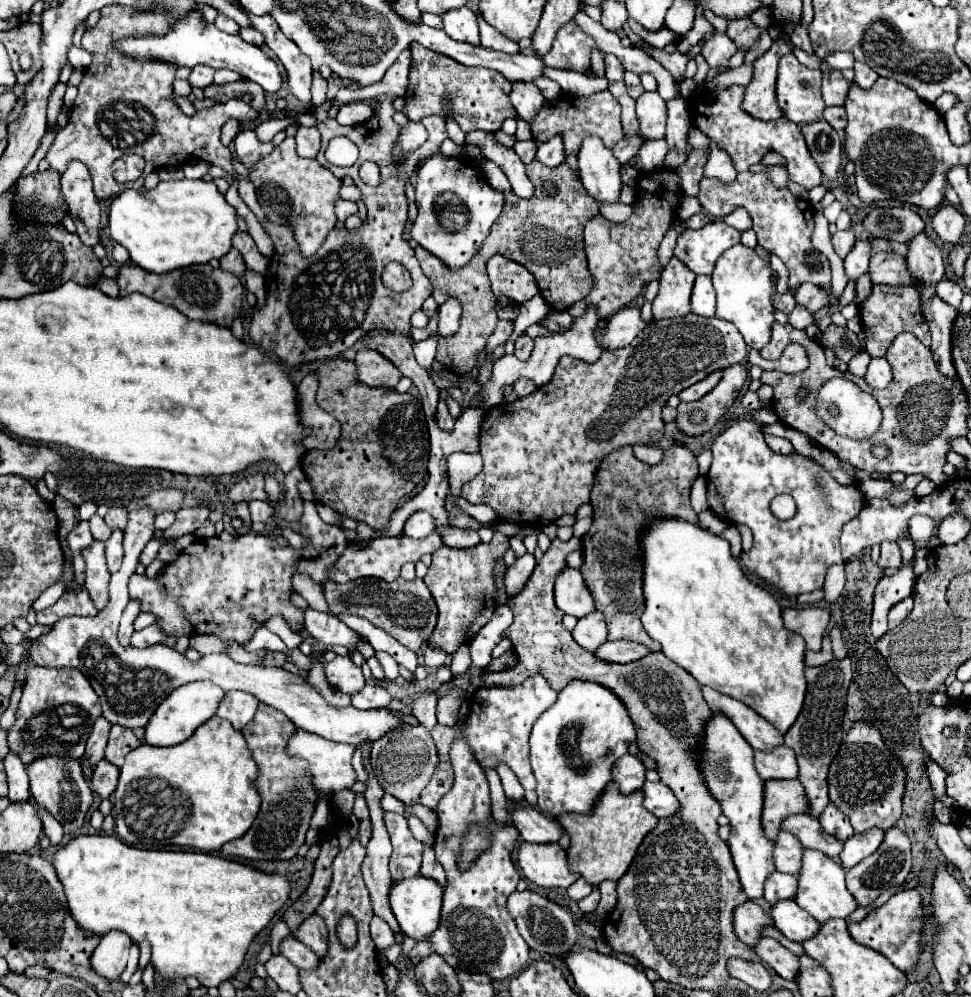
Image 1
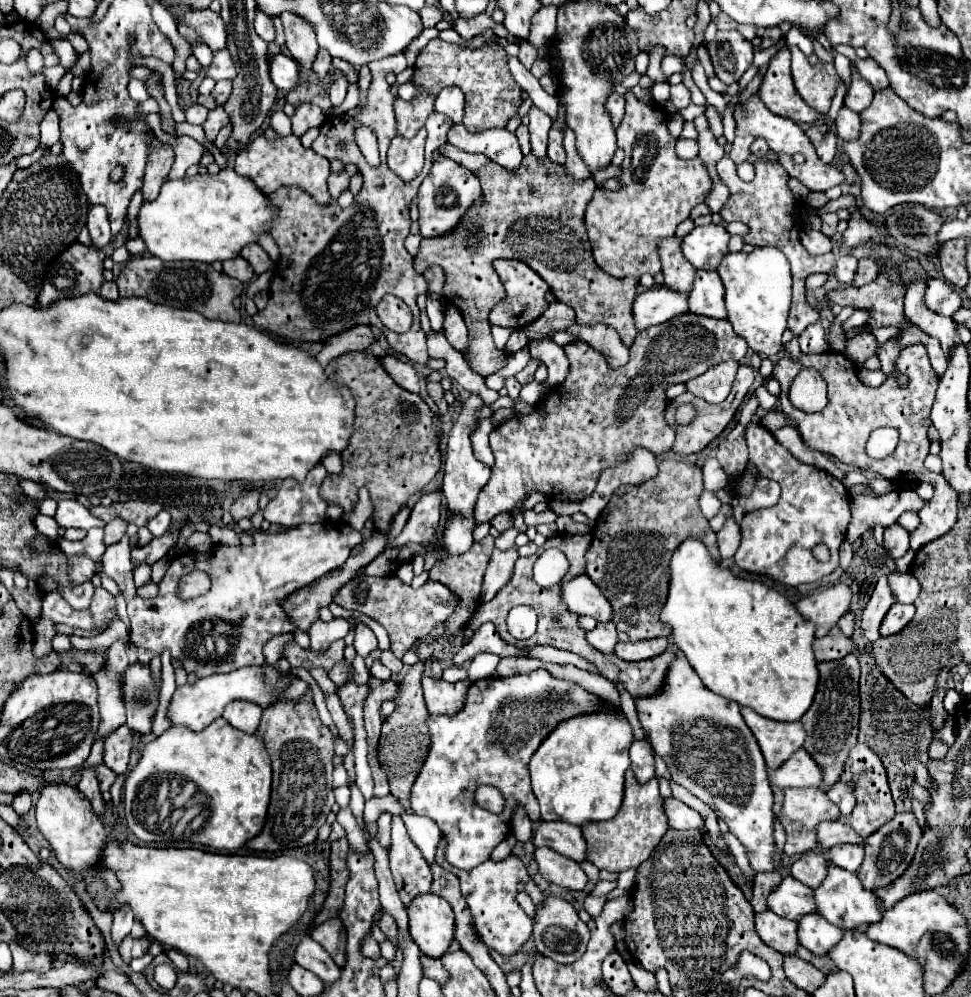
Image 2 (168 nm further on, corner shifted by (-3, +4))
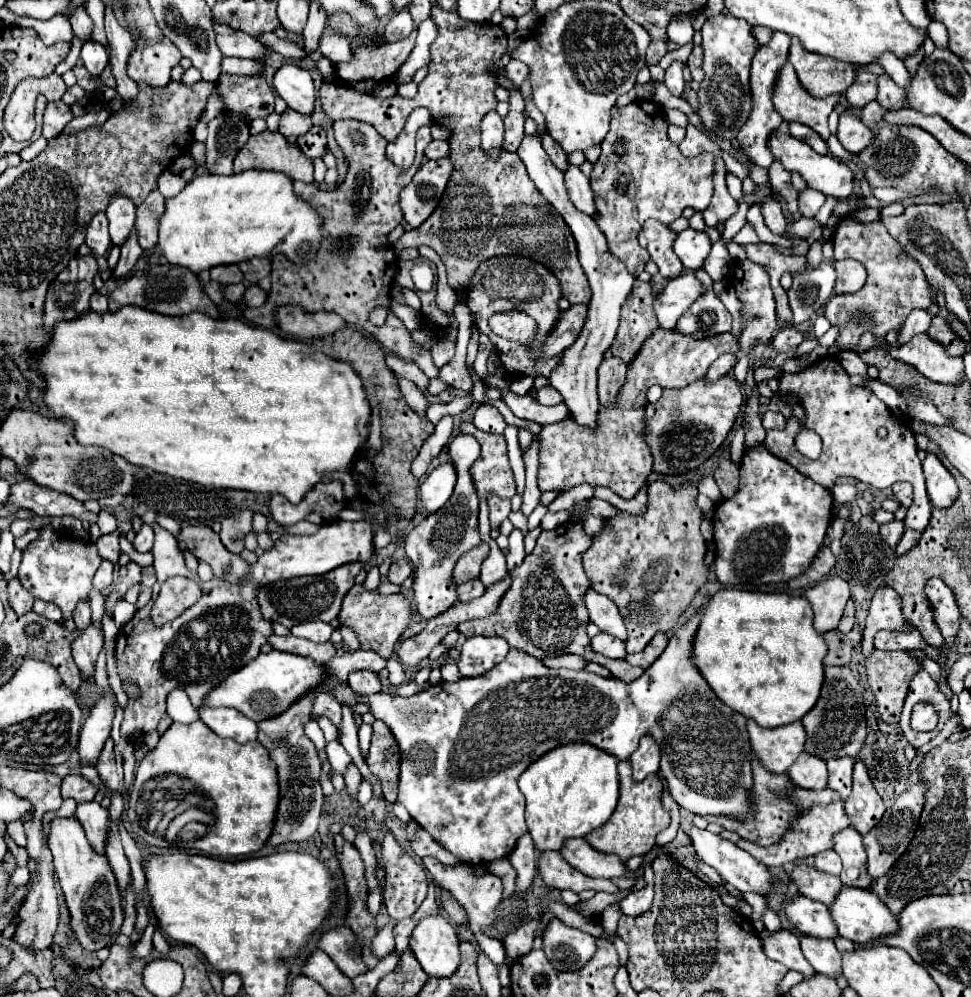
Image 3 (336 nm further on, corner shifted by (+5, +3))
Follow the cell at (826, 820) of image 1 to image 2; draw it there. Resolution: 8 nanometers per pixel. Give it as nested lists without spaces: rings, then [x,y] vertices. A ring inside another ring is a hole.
[[[836,782],[826,794],[828,794],[828,798],[840,808],[840,820],[846,822],[846,820],[850,818],[852,810],[854,810],[854,804],[856,804],[856,798],[854,798],[852,790],[850,790],[846,784]]]

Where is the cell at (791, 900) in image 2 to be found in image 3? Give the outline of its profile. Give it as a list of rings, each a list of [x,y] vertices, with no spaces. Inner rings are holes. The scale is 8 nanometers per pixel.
[[[796,895],[792,903],[786,903],[784,915],[802,935],[810,935],[818,939],[832,939],[832,941],[840,937],[838,927],[830,915],[830,909],[804,895]]]

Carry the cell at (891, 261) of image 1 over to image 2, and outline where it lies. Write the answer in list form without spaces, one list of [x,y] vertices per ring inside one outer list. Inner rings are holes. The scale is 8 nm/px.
[[[862,258],[858,262],[858,270],[856,270],[856,280],[852,282],[852,286],[864,286],[874,282],[874,278],[880,274],[882,266],[878,264],[878,260],[874,258]]]

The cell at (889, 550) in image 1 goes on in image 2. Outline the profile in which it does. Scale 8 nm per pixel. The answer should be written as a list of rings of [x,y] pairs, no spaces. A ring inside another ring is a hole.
[[[898,524],[888,526],[884,530],[884,548],[886,548],[888,556],[902,558],[910,548],[910,534]]]

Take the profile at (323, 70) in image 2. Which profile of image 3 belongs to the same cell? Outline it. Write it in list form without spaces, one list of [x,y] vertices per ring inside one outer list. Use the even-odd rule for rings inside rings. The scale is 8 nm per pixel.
[[[310,3],[310,17],[308,17],[308,23],[302,31],[302,37],[304,37],[304,47],[308,51],[316,49],[318,47],[318,41],[320,41],[320,35],[324,31],[324,23],[326,23],[326,11],[320,3]]]

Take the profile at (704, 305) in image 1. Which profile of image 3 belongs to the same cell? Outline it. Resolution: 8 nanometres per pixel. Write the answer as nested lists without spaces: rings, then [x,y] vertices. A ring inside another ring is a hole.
[[[704,269],[696,271],[696,275],[698,279],[702,279],[702,283],[706,283],[706,295],[700,295],[686,309],[686,313],[676,323],[676,331],[694,339],[706,339],[720,333],[728,333],[732,329],[732,317],[722,305],[722,301],[714,295],[710,275]]]

